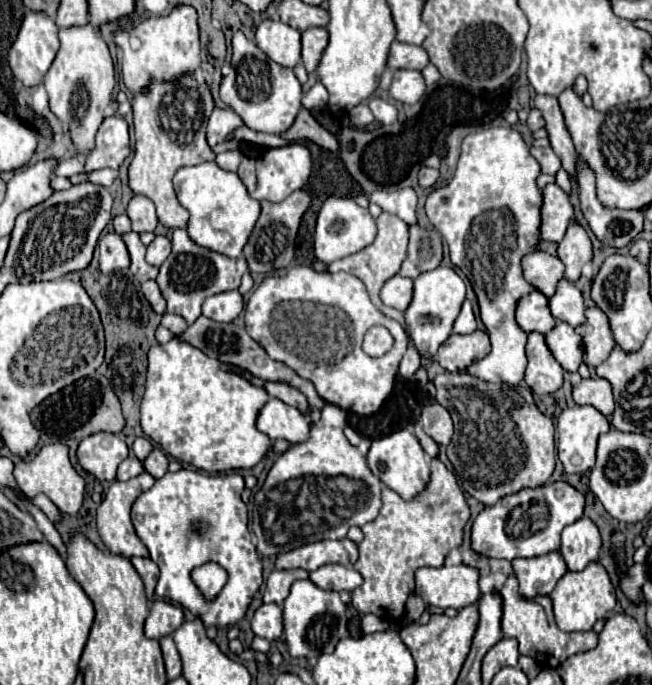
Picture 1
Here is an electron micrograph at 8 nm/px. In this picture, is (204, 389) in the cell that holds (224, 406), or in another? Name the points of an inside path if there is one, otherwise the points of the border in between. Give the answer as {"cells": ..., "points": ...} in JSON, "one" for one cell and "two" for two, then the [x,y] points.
{"cells":"one","points":[[213,402]]}

